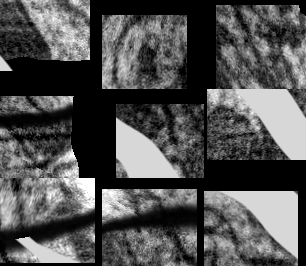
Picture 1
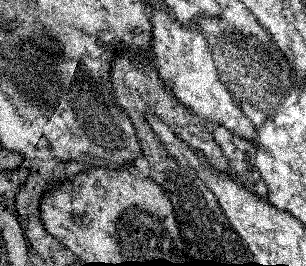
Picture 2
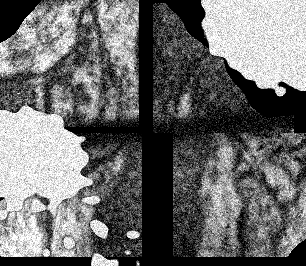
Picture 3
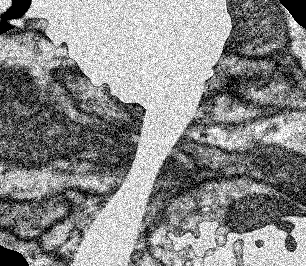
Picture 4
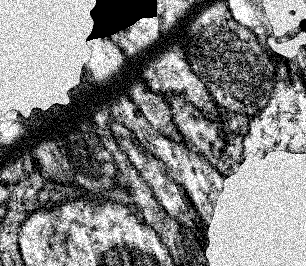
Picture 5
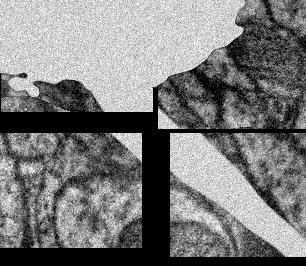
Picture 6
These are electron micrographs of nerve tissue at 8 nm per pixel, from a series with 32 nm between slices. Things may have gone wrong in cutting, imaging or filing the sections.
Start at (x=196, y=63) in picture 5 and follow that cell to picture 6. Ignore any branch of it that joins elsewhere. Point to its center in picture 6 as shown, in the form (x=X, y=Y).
(x=273, y=56)

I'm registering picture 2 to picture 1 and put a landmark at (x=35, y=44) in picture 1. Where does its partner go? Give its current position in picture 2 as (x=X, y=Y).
(x=242, y=254)

